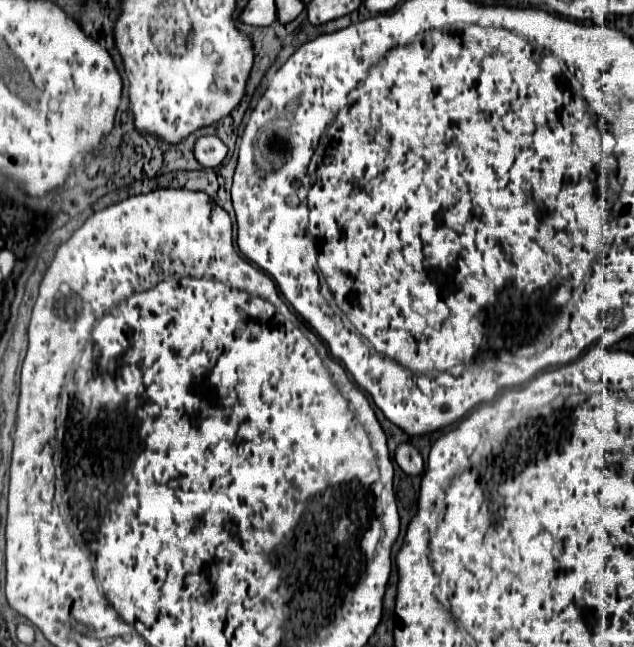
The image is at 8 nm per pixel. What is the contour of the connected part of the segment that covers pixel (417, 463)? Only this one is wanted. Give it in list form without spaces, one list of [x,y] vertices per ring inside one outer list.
[[[400,444],[396,450],[396,462],[408,476],[420,476],[424,472],[424,460],[410,444]]]

